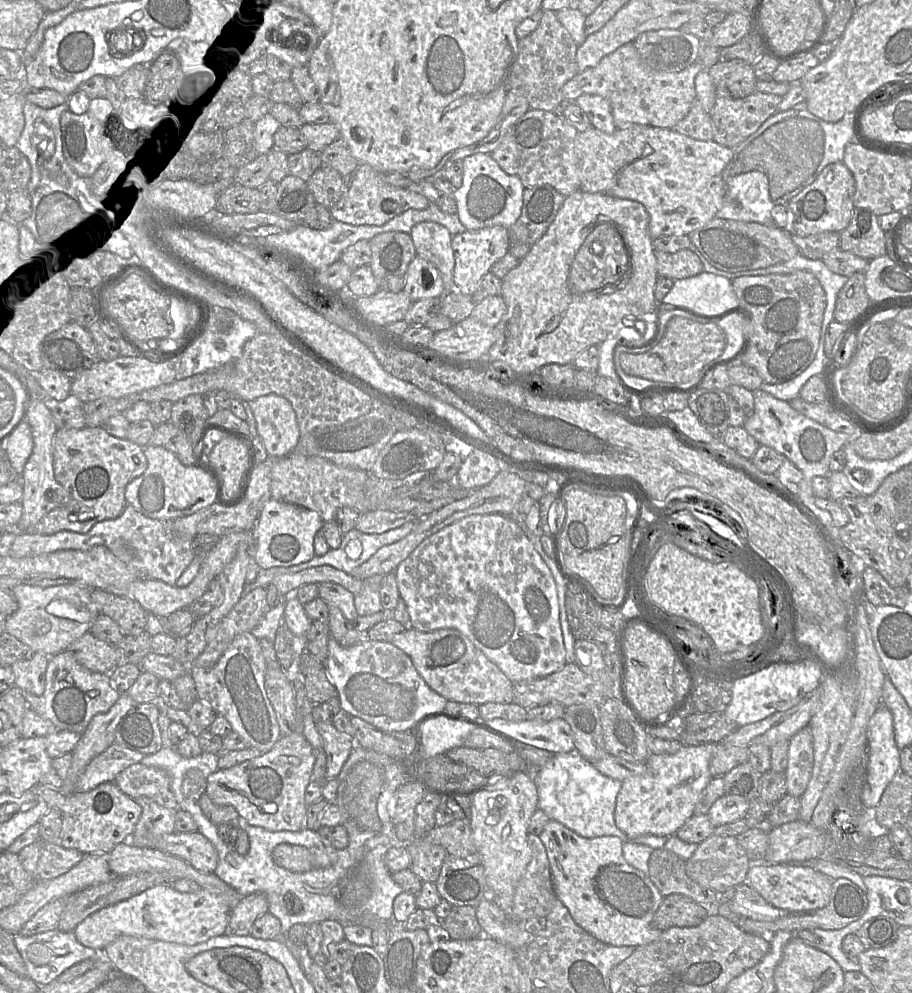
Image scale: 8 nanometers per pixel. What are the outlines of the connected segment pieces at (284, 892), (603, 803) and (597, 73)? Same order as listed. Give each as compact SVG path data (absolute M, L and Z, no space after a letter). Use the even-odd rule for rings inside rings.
M354 741L354 747L336 778L339 786L335 804L340 810L341 824L346 828L349 838L346 856L339 858L330 867L294 873L274 863L273 849L281 843L307 848L323 846L317 831L306 827L299 831L269 831L238 821L238 826L247 832L250 844L247 854L241 855L219 837L217 825L203 814L200 798L206 793L209 775L218 770L219 757L220 754L202 752L199 756L185 758L177 752L176 747L162 747L154 754L145 755L141 763L164 769L170 774L170 789L179 809L187 811L193 817L197 831L213 844L218 853L214 874L242 897L254 892L265 893L269 904L268 912L279 919L283 936L288 937L290 928L296 924L309 926L325 920L334 920L344 926L347 941L358 946L373 947L373 930L353 925L350 921L356 921L362 914L372 914L383 921L394 921L393 902L395 897L403 892L392 879L384 861L385 854L391 847L406 844L398 841L393 825L396 792L408 782L404 769L398 762L400 759L365 749ZM288 897L292 898L294 906L287 905L285 899Z
M578 752L555 753L547 763L534 770L533 778L538 791L538 809L580 836L587 838L617 836L623 842L631 841L647 845L653 850L663 848L666 844L665 836L642 835L630 840L616 826L614 813L622 782L603 775Z
M631 42L603 57L595 67L579 72L564 84L562 95L569 101L583 94L604 97L611 104L617 128L642 124L671 129L688 114L695 102L695 78L703 68L697 60L679 72L654 71L642 62Z

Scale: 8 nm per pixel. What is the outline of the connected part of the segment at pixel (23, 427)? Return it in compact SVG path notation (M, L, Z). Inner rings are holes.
M22 420L15 427L4 446L6 457L13 471L20 478L24 471L24 466L33 450L32 431L27 421Z

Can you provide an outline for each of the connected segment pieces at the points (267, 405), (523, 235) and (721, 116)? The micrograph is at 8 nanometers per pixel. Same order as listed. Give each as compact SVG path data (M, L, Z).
M267 394L249 402L256 421L257 434L268 456L290 454L300 439L296 413L286 398Z
M550 185L524 188L521 215L508 229L508 253L524 258L553 222L564 199Z
M755 91L743 98L717 96L711 112L713 140L733 148L778 110L782 96Z

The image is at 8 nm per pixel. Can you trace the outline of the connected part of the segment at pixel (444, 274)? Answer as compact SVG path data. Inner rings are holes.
M420 222L412 227L409 235L416 255L429 261L440 272L445 292L455 290L453 284L455 261L449 230L435 222Z

